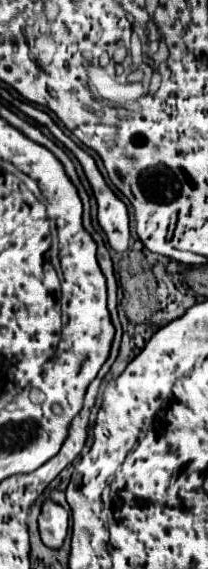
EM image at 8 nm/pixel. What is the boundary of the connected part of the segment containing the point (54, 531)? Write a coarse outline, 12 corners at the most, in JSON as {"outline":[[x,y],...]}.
{"outline":[[47,499],[39,515],[43,543],[61,547],[69,511]]}

